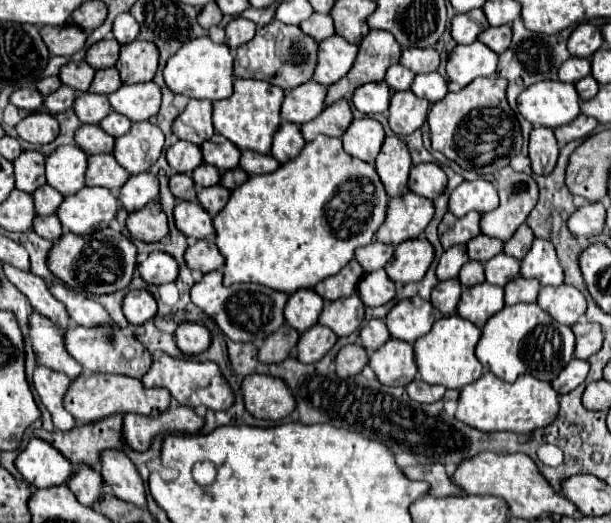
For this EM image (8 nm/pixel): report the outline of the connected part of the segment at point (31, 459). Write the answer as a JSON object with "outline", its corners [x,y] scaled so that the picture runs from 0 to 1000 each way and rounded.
{"outline":[[[52,837],[43,860],[29,868],[26,895],[33,899],[39,918],[56,925],[59,933],[101,929],[124,902],[111,876],[105,876],[88,853],[62,837]]]}

